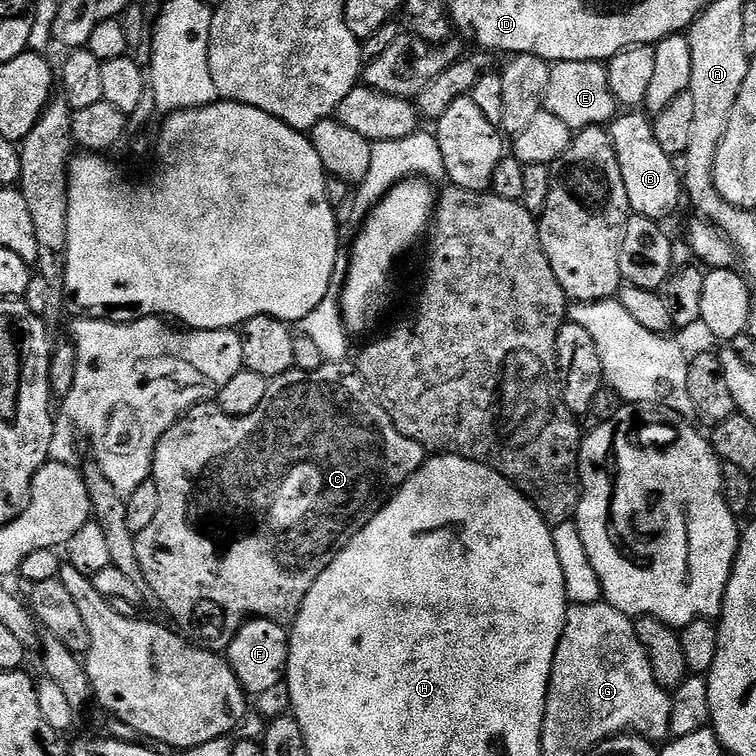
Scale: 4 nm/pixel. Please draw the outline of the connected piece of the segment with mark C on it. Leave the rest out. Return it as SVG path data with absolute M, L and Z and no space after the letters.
M325 362L313 372L293 370L275 376L268 381L266 398L262 398L256 409L245 416L228 416L215 402L195 404L174 422L174 426L170 426L170 430L166 430L166 434L162 434L152 456L150 477L157 488L156 509L150 526L135 537L137 556L149 589L159 600L159 607L164 607L176 619L175 627L189 641L212 650L227 650L234 634L249 618L284 622L295 617L310 586L318 582L322 570L326 570L326 566L330 566L330 562L334 562L344 547L370 523L388 497L423 466L426 459L423 446L396 429L386 410L382 410L382 406L372 397L359 371L348 366L344 362Z

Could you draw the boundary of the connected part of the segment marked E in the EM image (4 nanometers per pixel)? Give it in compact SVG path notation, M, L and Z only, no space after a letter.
M557 60L550 67L550 86L546 86L543 111L554 114L561 122L566 122L570 130L604 126L618 116L618 101L611 92L608 69L598 60Z

